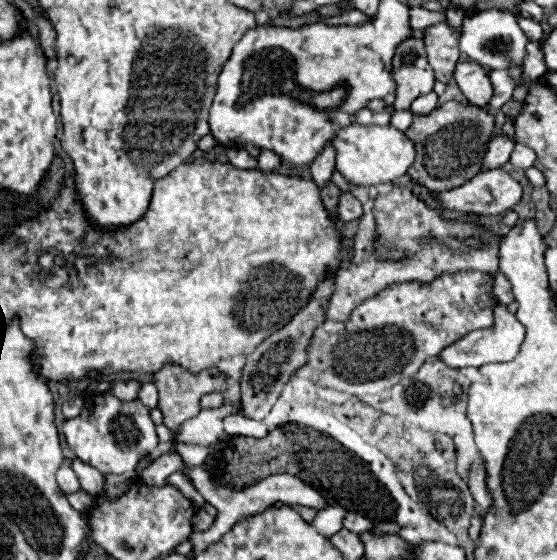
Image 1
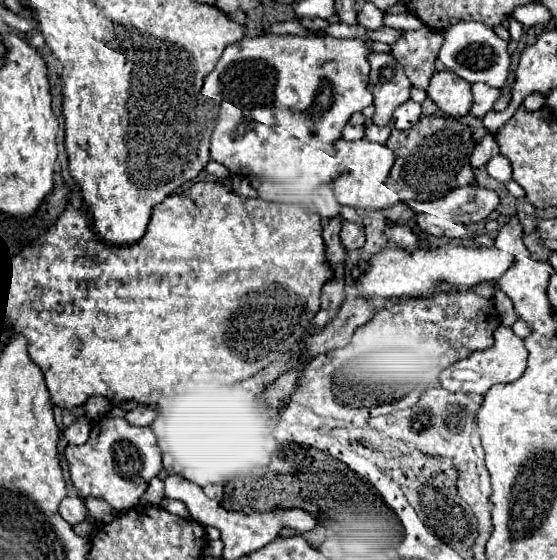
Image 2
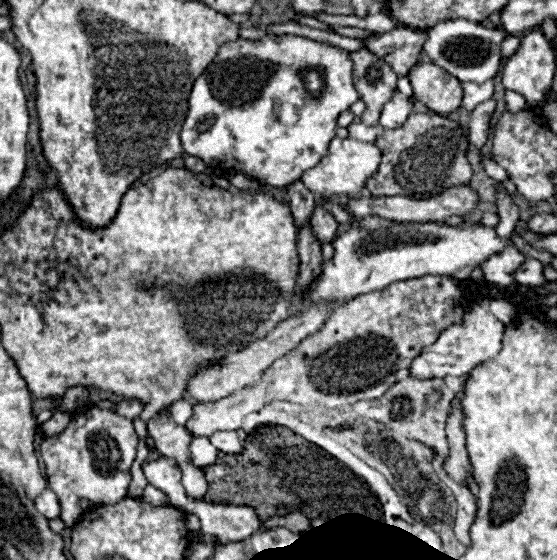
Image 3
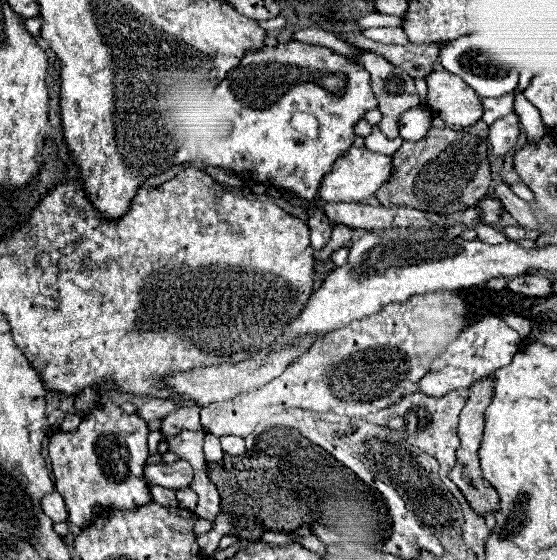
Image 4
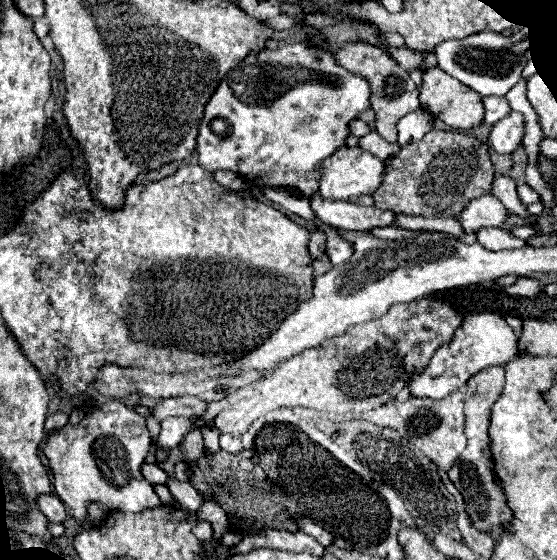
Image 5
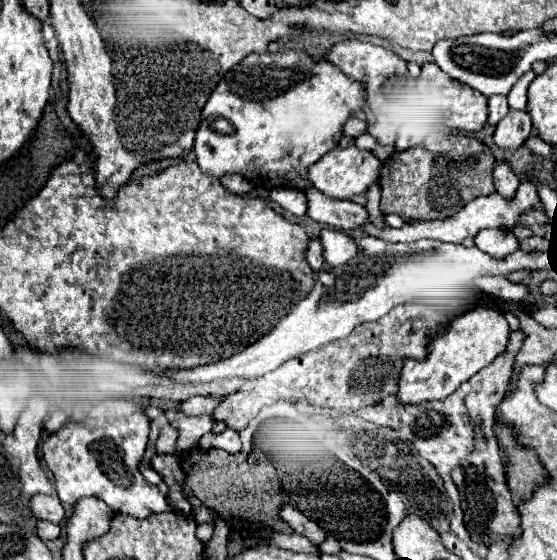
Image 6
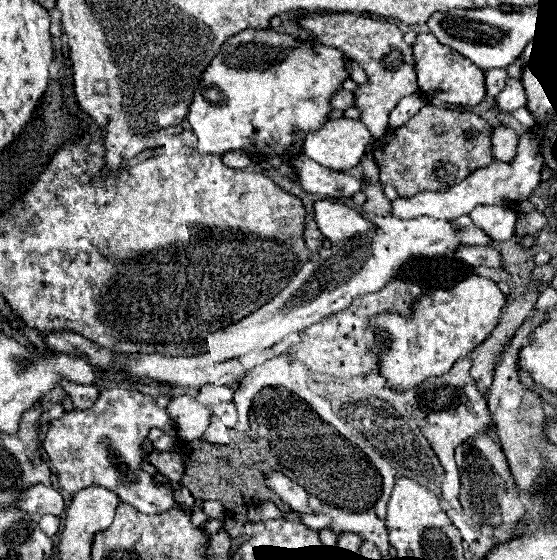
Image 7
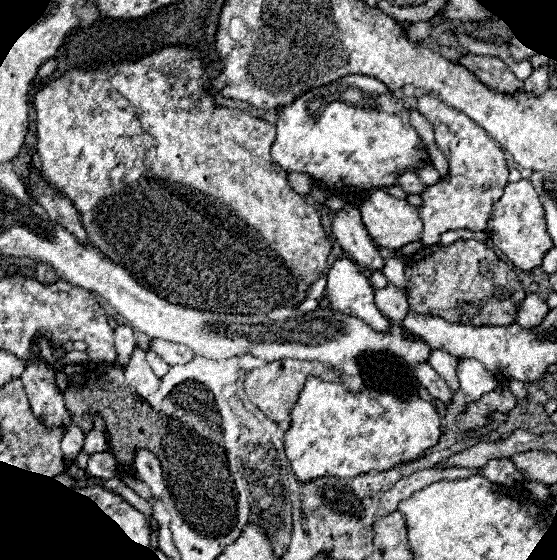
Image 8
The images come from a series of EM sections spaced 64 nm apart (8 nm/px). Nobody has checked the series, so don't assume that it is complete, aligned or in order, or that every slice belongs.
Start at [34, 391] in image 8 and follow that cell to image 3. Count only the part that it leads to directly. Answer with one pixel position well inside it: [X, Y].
[93, 460]

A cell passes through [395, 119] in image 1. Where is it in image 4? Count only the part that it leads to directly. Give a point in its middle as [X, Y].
[377, 142]

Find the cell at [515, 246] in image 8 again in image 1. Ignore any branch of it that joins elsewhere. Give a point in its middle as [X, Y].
[474, 80]

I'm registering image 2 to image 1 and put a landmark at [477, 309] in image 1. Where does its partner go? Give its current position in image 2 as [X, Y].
[480, 331]

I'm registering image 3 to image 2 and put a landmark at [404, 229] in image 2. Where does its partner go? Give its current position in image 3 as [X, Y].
[377, 214]

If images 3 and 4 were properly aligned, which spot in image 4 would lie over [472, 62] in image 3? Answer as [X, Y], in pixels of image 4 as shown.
[493, 74]

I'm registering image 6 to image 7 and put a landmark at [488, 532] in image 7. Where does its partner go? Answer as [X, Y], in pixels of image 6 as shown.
[489, 559]

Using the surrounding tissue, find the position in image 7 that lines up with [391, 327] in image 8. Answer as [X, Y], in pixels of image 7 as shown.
[396, 229]

